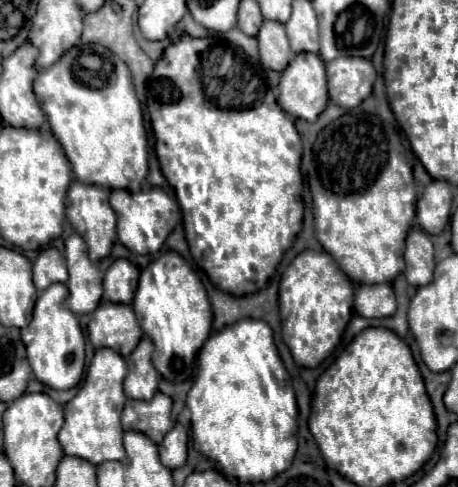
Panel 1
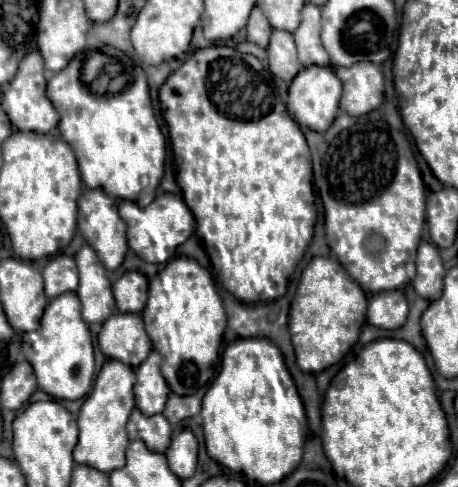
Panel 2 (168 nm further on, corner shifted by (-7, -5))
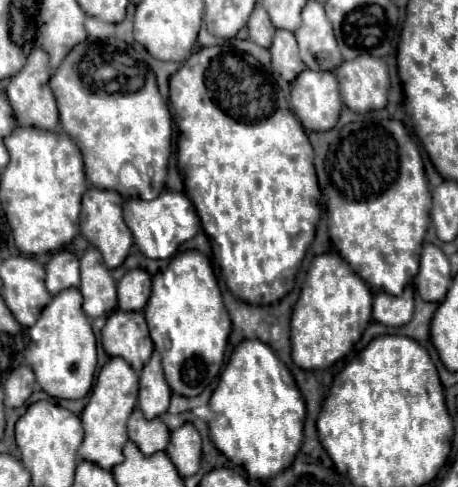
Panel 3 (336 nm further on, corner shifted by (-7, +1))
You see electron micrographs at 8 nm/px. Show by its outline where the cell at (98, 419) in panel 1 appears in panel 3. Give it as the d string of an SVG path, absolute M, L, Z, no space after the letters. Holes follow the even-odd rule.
M111 358L99 372L89 404L81 414L85 438L79 446L79 458L93 462L105 470L111 470L119 462L123 462L123 446L127 442L127 420L137 406L139 392L139 376L123 358Z

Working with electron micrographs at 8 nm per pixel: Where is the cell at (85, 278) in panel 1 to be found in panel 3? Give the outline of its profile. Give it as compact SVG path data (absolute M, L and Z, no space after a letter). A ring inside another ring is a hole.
M89 246L81 258L81 286L83 310L89 318L99 318L117 308L115 280L107 266L103 266L99 250Z

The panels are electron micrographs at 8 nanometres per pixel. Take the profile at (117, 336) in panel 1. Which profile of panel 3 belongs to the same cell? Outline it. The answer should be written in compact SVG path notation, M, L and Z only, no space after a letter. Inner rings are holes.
M115 310L101 330L101 342L109 356L125 358L135 372L141 372L153 352L143 312Z

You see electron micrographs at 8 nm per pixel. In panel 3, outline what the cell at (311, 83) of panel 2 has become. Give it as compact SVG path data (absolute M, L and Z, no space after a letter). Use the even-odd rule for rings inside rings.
M303 70L299 78L291 82L289 106L305 130L331 130L341 112L341 96L335 74Z

